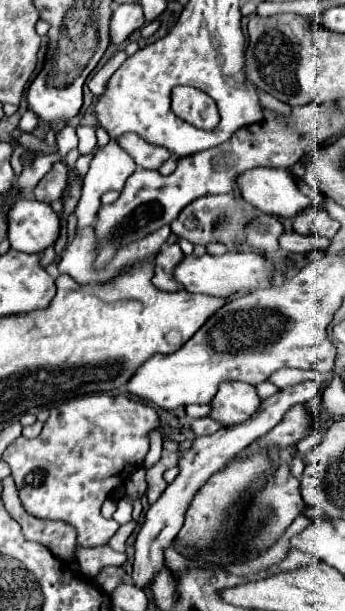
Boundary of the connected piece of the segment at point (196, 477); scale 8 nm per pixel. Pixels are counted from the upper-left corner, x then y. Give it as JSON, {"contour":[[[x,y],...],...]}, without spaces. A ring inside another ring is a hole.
{"contour":[[[305,380],[297,386],[291,386],[291,388],[283,388],[279,390],[277,394],[273,394],[271,398],[263,400],[259,410],[245,422],[241,424],[231,424],[231,426],[225,426],[221,428],[219,432],[211,434],[211,436],[203,436],[203,438],[197,438],[193,442],[193,448],[181,458],[179,462],[179,476],[175,478],[173,484],[167,486],[167,490],[161,494],[161,498],[147,510],[145,514],[145,524],[137,536],[137,542],[135,542],[135,560],[133,560],[133,574],[131,574],[131,582],[133,586],[137,588],[147,588],[155,574],[163,568],[163,550],[167,546],[171,546],[173,538],[179,534],[181,526],[183,526],[183,518],[185,518],[185,512],[195,496],[195,492],[207,482],[207,478],[215,472],[219,472],[221,468],[225,468],[227,460],[231,460],[233,456],[237,456],[241,450],[245,450],[251,442],[255,442],[257,438],[261,438],[263,434],[267,434],[273,426],[277,426],[283,418],[283,414],[295,406],[295,404],[303,404],[303,402],[309,402],[313,396],[317,396],[321,392],[323,384],[321,382],[315,382],[315,380]]]}

